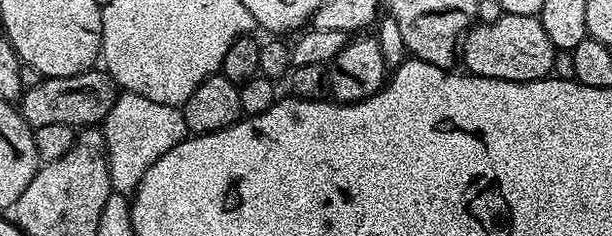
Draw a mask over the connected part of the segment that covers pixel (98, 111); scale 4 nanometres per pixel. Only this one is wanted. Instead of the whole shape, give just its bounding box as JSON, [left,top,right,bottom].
[17,67,116,131]

